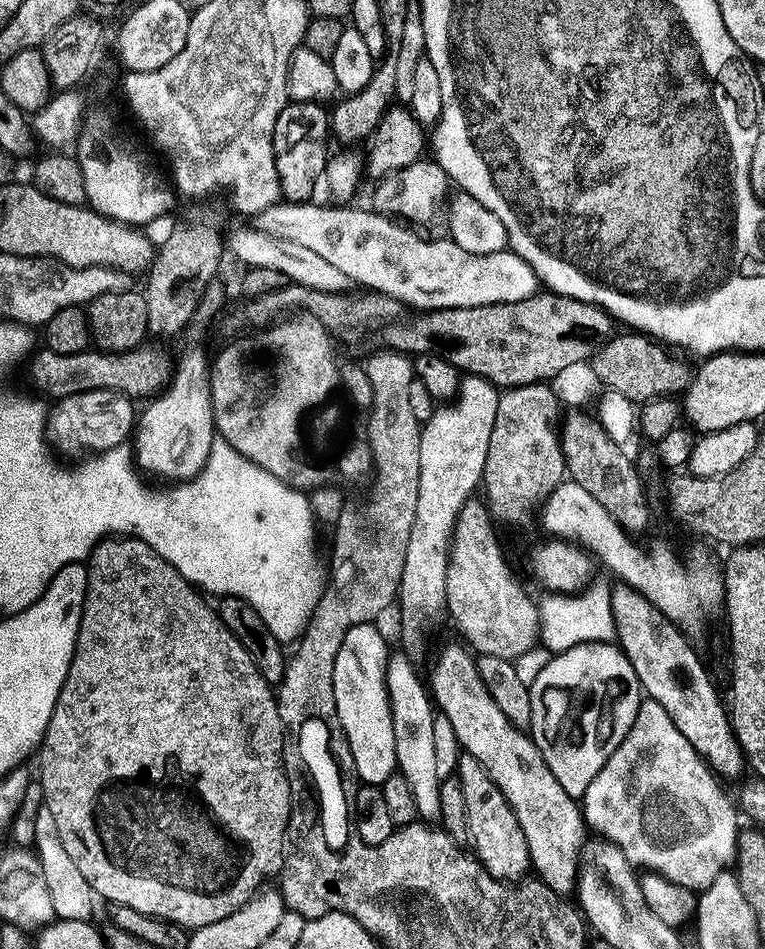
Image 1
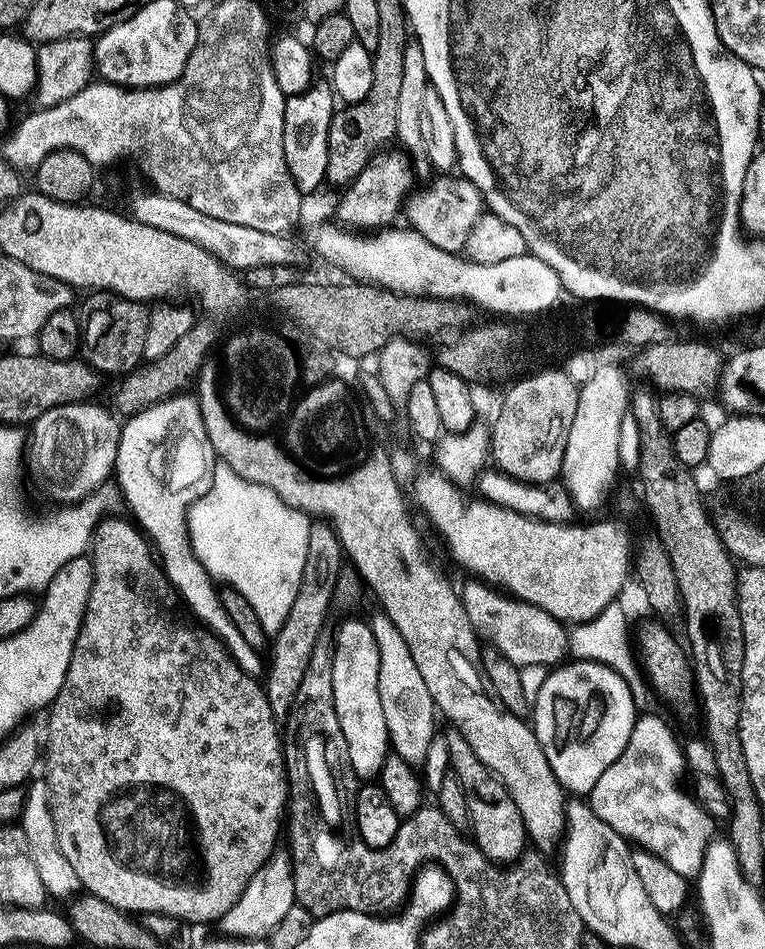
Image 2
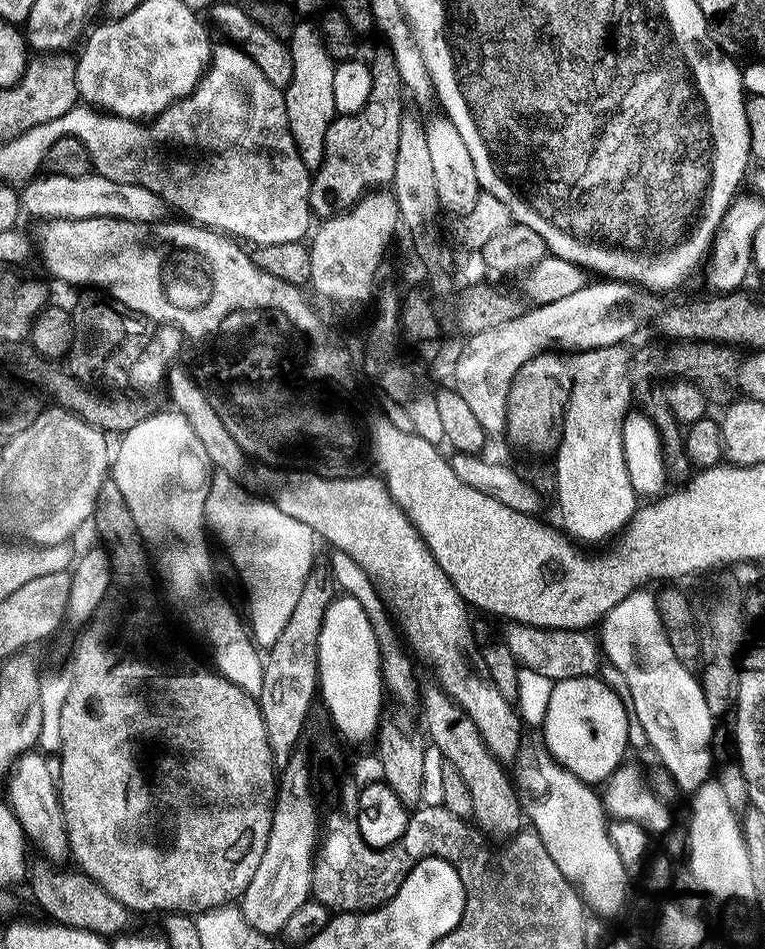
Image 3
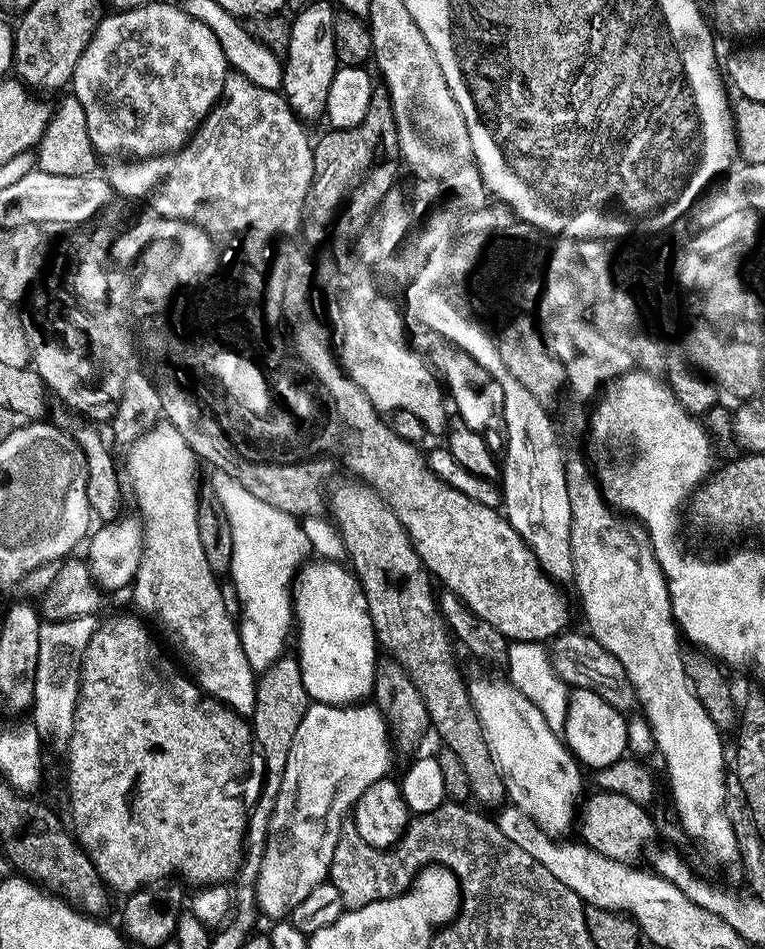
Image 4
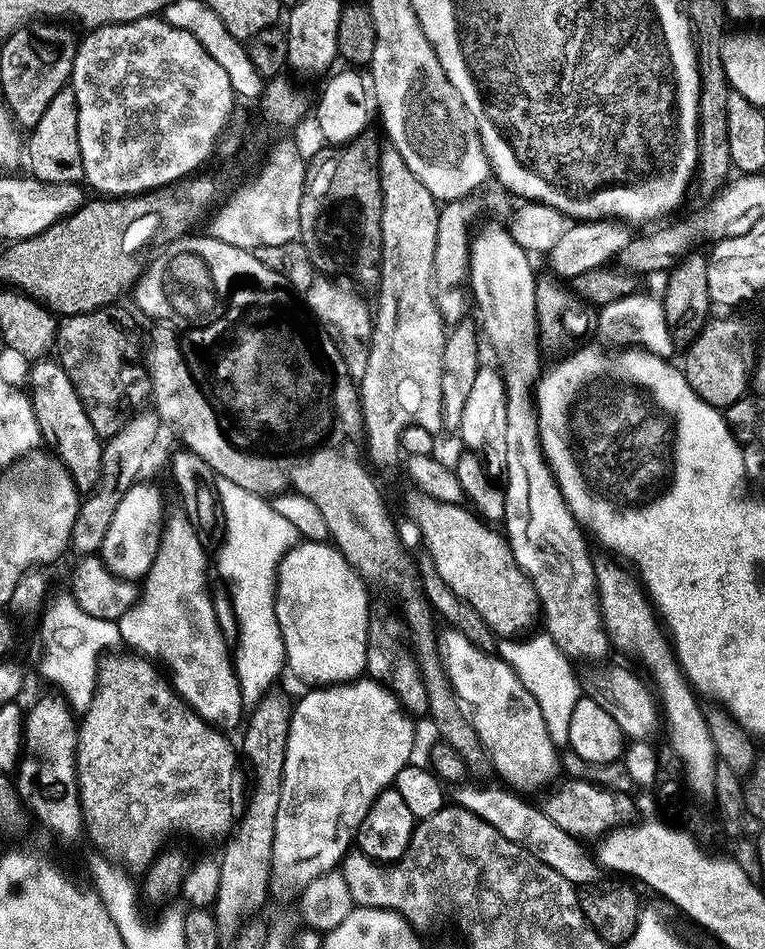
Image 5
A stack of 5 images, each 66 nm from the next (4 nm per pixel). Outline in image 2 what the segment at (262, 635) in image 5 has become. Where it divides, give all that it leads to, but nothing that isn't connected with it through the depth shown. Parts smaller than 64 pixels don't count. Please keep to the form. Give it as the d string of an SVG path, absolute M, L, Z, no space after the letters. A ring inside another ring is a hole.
M216 471L210 492L191 506L189 524L196 524L196 527L190 530L192 549L196 552L196 556L201 563L204 564L209 575L213 578L228 576L228 580L226 580L227 587L233 588L250 602L250 606L254 608L254 613L258 614L258 618L261 620L265 634L270 638L275 638L283 626L286 625L291 607L294 606L295 599L298 598L299 587L302 586L303 570L306 568L307 546L310 544L311 523L309 517L305 516L303 512L288 508L286 502L282 502L282 498L278 498L278 494L274 494L274 490L270 490L266 486L258 486L239 479L234 471L226 472L226 474L219 474Z

